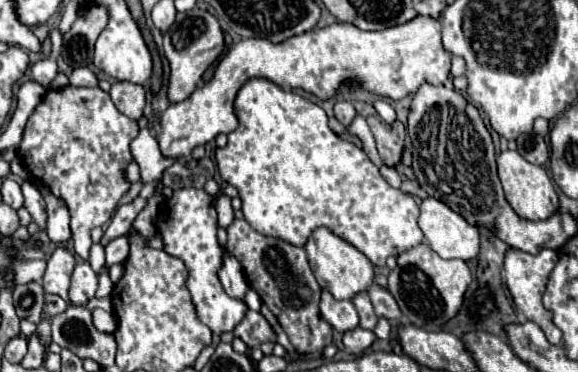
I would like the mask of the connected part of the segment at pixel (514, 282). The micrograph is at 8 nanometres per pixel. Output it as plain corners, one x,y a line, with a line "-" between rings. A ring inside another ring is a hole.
510,248
508,254
506,254
506,258
504,258
504,280
506,280
506,286
508,286
510,294
512,294
512,300
514,300
516,308
530,322
538,324
542,328
542,332
546,334
548,342
552,342
552,344
560,344
562,332
552,324
552,314
542,306
542,292
544,292
548,274
556,266
556,260
558,260
558,254
556,254
556,250
550,250
550,248
544,248
538,254
528,254
528,252

